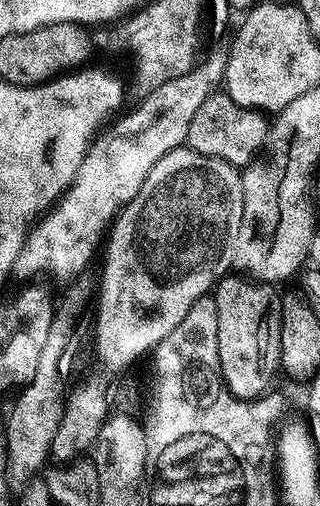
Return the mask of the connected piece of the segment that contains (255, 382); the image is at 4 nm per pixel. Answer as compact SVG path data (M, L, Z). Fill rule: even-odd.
M229 274L215 285L214 295L216 297L216 305L218 306L218 358L220 359L220 375L224 377L224 382L227 384L230 391L240 400L254 400L269 391L268 383L275 378L276 372L281 371L280 366L280 301L281 293L276 293L277 289L270 284L262 284L251 278L245 278L240 274Z

